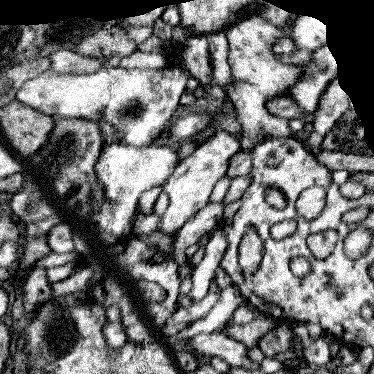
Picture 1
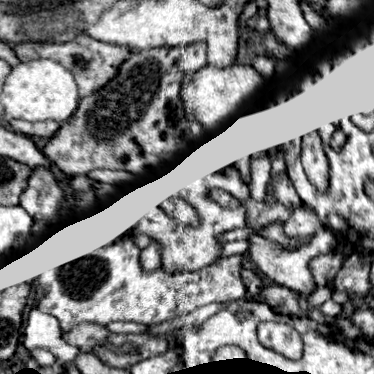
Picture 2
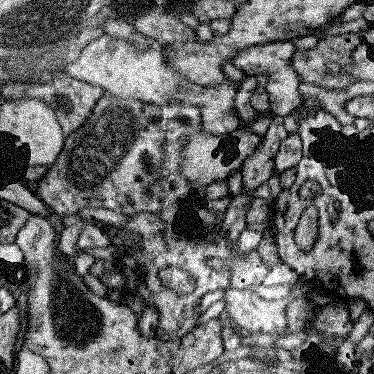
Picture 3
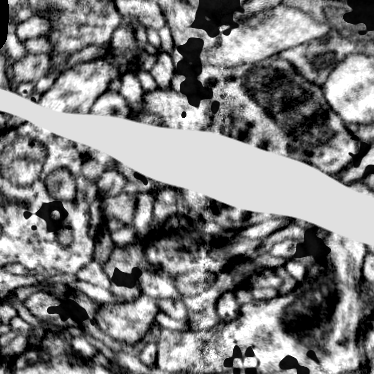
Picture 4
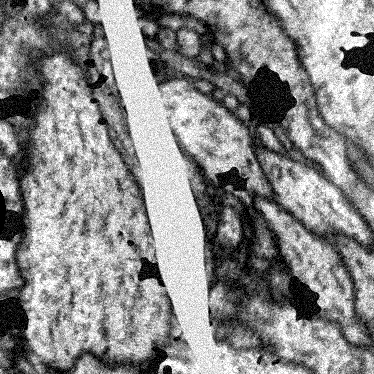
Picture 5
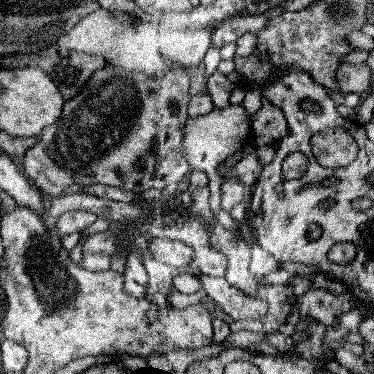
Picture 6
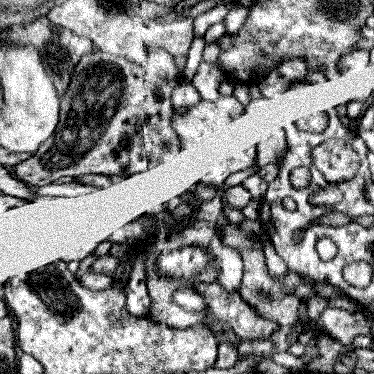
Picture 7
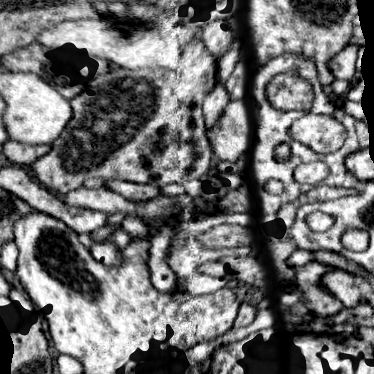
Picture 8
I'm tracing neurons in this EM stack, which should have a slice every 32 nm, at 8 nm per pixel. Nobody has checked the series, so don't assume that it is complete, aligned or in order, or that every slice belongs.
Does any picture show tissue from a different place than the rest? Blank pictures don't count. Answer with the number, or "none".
5

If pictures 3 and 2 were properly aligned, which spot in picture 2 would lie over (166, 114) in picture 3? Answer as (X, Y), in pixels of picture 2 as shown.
(185, 52)

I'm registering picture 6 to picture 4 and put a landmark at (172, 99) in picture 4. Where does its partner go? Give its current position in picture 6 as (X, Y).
(213, 118)

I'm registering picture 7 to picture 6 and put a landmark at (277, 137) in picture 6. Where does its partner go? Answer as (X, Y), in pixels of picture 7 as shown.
(281, 156)

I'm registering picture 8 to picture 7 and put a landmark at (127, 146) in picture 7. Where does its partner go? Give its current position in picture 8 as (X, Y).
(159, 155)

